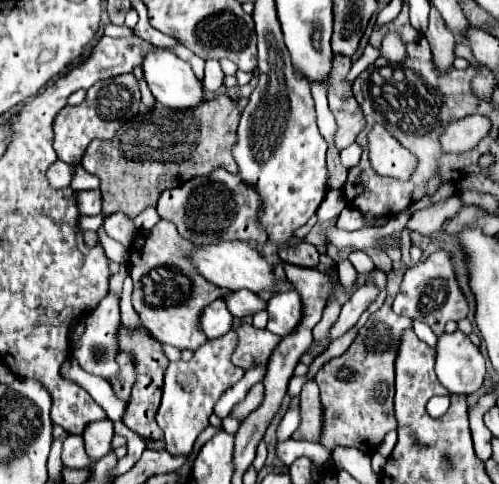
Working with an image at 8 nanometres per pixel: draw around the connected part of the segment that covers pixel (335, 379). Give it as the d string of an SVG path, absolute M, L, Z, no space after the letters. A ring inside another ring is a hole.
M389 303L369 315L367 323L359 329L357 339L341 355L325 363L315 381L321 389L323 405L323 431L319 443L333 451L335 447L355 447L365 453L373 453L385 435L397 429L393 415L395 395L395 357L401 339L401 331L411 327L411 319L397 315Z

